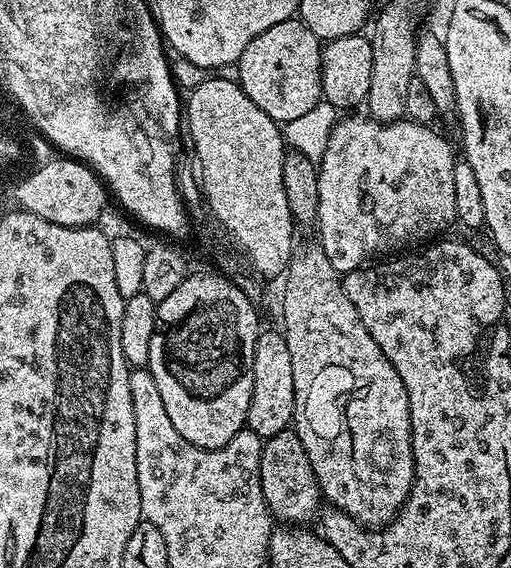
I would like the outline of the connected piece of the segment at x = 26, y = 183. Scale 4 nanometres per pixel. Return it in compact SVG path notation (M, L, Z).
M68 156L54 157L46 166L38 166L17 186L20 209L30 210L43 220L64 226L91 226L98 221L105 206L107 190L102 179L80 160Z

